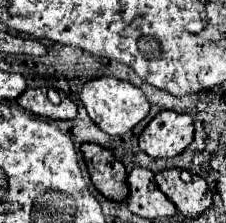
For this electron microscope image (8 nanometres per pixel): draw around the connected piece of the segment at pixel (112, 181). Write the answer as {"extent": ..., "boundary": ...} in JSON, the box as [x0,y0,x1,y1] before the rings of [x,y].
{"extent":[80,144,128,202],"boundary":[[[82,144],[80,150],[96,190],[108,200],[122,202],[128,196],[124,164],[118,162],[110,150],[98,144]]]}

